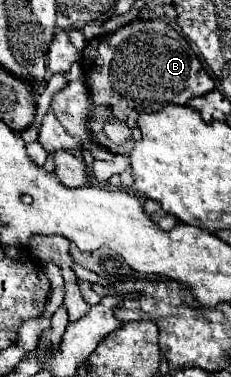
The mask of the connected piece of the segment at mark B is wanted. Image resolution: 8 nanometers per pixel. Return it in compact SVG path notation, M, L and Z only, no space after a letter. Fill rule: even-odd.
M136 19L116 33L90 39L82 51L80 65L90 99L94 103L94 113L88 119L88 129L94 143L114 155L130 155L134 141L130 139L128 143L118 147L116 143L106 139L102 127L110 113L128 123L134 135L138 131L138 113L154 113L166 107L164 103L186 105L192 97L206 95L214 89L212 77L194 55L190 43L170 23L160 19ZM106 105L112 105L112 111Z

